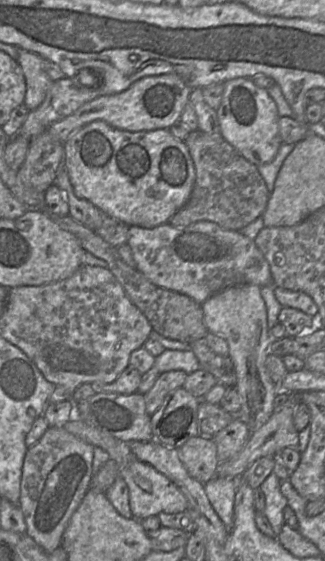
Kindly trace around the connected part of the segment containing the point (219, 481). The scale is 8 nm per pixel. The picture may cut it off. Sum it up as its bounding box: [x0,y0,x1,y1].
[204,475,238,530]

